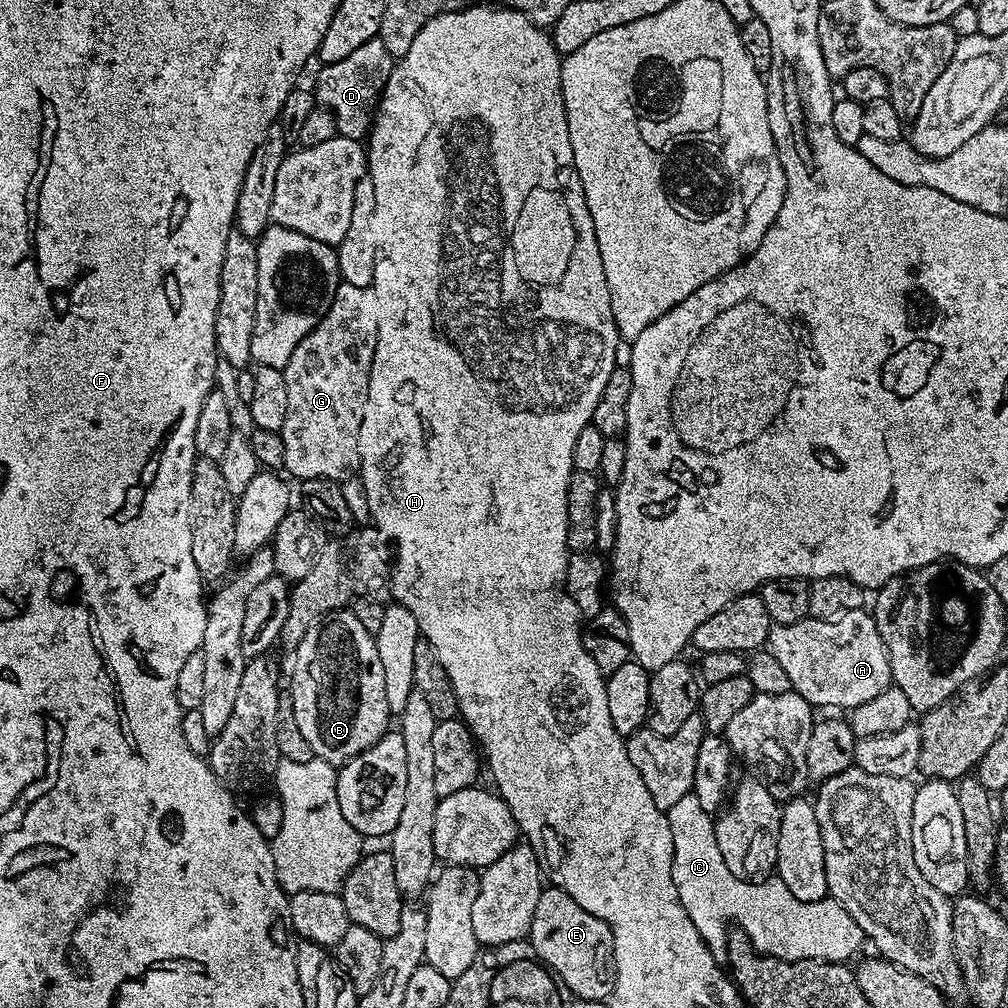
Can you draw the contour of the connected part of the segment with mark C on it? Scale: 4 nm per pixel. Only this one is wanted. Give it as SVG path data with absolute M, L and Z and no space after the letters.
M683 796L670 806L667 814L670 834L674 838L674 886L686 914L690 914L690 922L698 926L698 934L709 948L716 950L719 944L721 947L725 943L724 920L740 920L739 927L752 941L753 948L780 960L848 962L866 944L864 931L837 900L825 898L818 902L798 902L778 878L753 882L730 874L722 850L718 850L716 832L708 832L713 817L702 810L696 796Z

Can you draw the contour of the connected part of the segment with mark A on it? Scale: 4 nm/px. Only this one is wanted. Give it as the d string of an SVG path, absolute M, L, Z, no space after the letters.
M868 610L851 612L835 622L809 618L793 624L773 624L766 648L786 669L792 691L813 706L851 710L893 687L890 658L882 634L878 634L876 617Z

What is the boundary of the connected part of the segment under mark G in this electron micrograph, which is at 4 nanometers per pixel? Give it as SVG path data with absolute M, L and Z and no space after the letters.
M341 283L336 287L336 297L321 318L318 326L290 354L290 362L282 369L286 382L286 422L279 434L284 447L283 471L296 476L297 481L326 478L339 481L357 467L358 430L362 430L362 414L366 414L366 398L370 386L370 366L378 342L378 302L374 290Z

